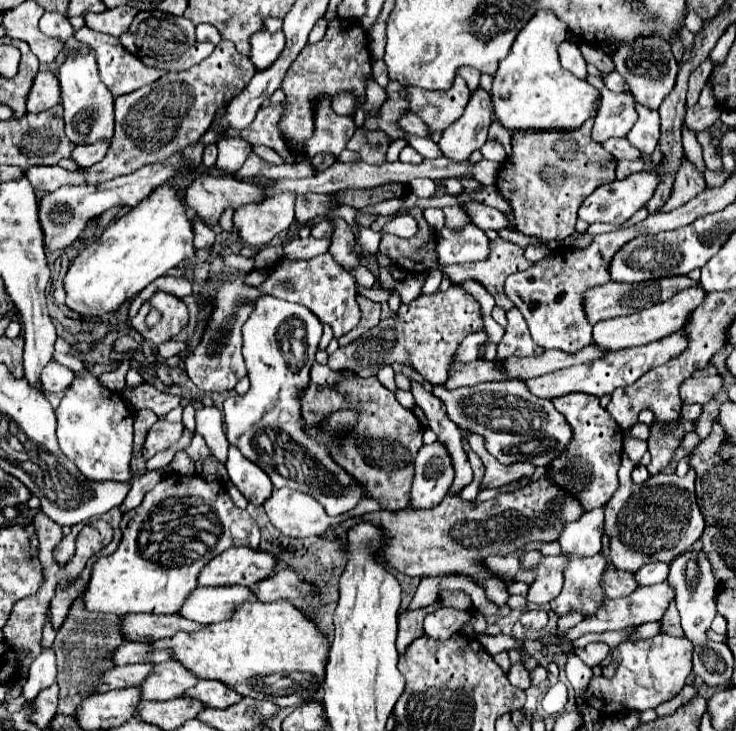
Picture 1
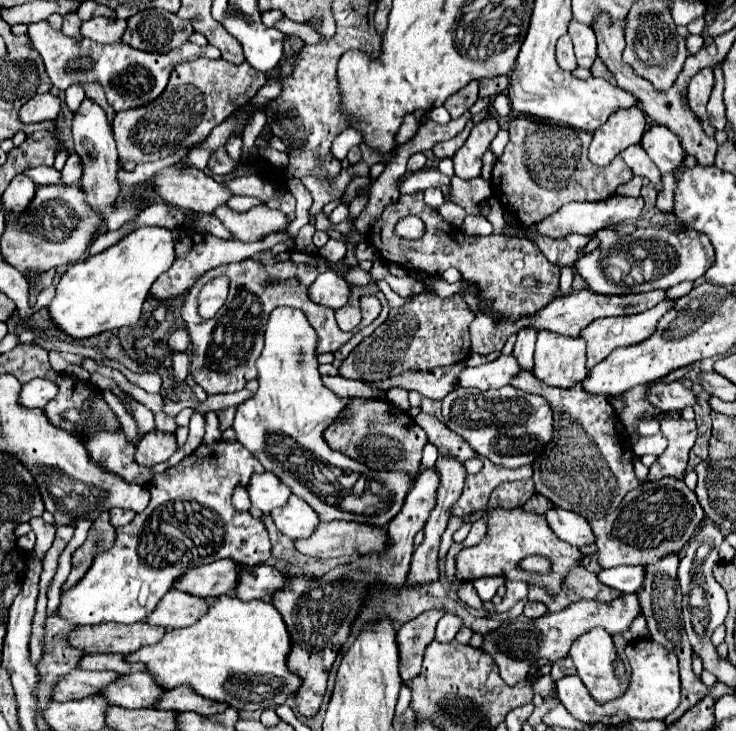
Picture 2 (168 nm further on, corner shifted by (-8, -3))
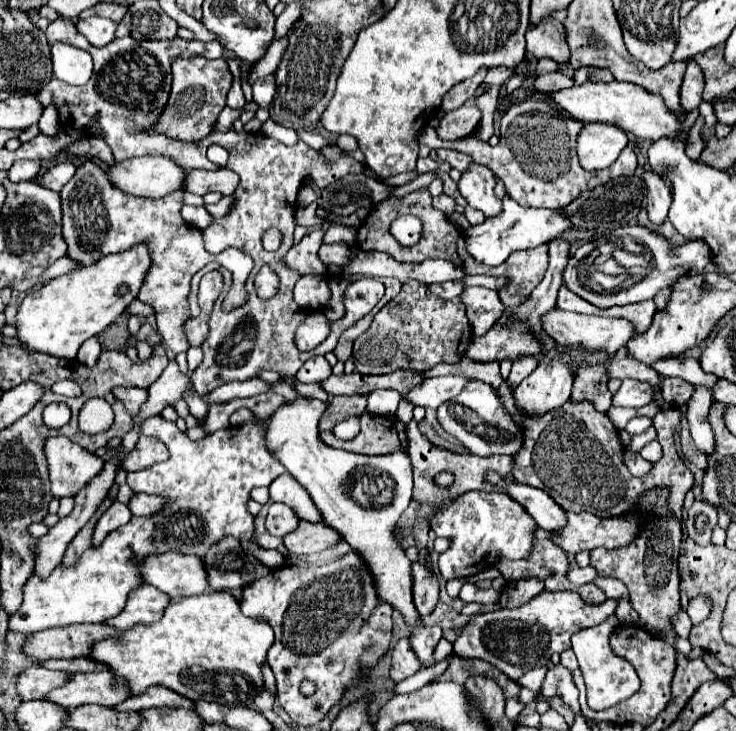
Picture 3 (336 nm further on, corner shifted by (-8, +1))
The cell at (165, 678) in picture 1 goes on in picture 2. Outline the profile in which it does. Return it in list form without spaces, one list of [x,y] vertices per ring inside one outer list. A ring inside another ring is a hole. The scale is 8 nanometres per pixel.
[[[134,672],[124,674],[112,684],[104,686],[98,694],[110,704],[110,706],[122,706],[122,708],[148,708],[152,706],[164,688],[160,688],[152,676],[146,672]]]

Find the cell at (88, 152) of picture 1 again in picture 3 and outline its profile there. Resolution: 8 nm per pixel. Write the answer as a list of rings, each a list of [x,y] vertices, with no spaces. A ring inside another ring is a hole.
[[[64,160],[64,162],[58,162],[56,166],[48,168],[48,170],[44,172],[44,176],[40,176],[40,178],[38,178],[38,182],[40,182],[42,186],[50,188],[50,190],[60,192],[60,190],[62,190],[62,186],[64,186],[72,176],[74,176],[74,172],[76,172],[74,162]]]

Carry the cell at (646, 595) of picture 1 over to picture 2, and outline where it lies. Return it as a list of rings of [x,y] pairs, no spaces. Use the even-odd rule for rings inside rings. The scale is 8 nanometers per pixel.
[[[622,594],[612,602],[580,600],[560,612],[546,612],[546,616],[528,622],[520,622],[520,620],[504,622],[500,624],[500,628],[494,628],[484,634],[484,642],[480,650],[486,650],[486,654],[490,654],[492,660],[498,664],[502,680],[508,686],[516,686],[520,680],[524,680],[530,674],[532,664],[536,664],[540,658],[550,658],[552,662],[564,658],[572,642],[582,634],[586,634],[588,630],[592,630],[594,626],[600,626],[610,634],[626,632],[638,614],[640,614],[640,604],[636,594]]]

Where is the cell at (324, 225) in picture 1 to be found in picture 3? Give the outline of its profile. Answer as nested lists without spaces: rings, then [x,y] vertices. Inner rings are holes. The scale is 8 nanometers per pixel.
[[[310,230],[300,244],[294,244],[288,254],[286,254],[286,262],[290,264],[290,268],[298,270],[300,274],[320,274],[326,272],[326,266],[322,264],[322,260],[318,258],[318,248],[322,246],[322,230]]]

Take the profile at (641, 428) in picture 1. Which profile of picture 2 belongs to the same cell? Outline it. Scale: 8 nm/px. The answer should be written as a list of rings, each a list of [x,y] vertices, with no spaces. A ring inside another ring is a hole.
[[[658,432],[650,438],[638,438],[634,444],[632,444],[632,450],[638,458],[642,458],[644,454],[654,454],[654,456],[660,456],[664,450],[666,450],[666,438]]]

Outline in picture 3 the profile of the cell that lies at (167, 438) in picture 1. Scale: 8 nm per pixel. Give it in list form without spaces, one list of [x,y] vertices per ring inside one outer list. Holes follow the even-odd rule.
[[[140,436],[136,448],[132,452],[128,452],[128,456],[124,458],[122,464],[128,472],[134,472],[134,470],[150,468],[156,462],[164,462],[166,458],[168,458],[168,448],[166,448],[166,444],[162,444],[162,440]]]

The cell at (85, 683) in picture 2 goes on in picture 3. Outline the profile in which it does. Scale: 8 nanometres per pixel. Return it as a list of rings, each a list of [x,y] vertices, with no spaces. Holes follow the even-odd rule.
[[[28,668],[20,674],[18,680],[18,694],[24,700],[38,700],[44,698],[54,688],[60,688],[66,680],[70,680],[74,674],[60,672],[60,670],[48,670],[48,668]]]

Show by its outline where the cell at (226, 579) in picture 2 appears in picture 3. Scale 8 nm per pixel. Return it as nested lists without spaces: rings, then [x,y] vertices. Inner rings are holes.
[[[166,552],[162,556],[150,556],[142,566],[146,584],[156,586],[172,598],[198,596],[210,590],[208,572],[198,556],[182,556]]]

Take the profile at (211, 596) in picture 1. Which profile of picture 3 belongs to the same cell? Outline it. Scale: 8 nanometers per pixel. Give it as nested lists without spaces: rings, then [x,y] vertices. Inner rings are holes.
[[[142,586],[134,596],[130,596],[130,602],[126,604],[126,610],[122,616],[116,616],[114,620],[106,620],[106,624],[126,632],[134,628],[136,624],[154,624],[162,620],[162,614],[166,606],[170,604],[170,596],[160,592],[154,586]]]

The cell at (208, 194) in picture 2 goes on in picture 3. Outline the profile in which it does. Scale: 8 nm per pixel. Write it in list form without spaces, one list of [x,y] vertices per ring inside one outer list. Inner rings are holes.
[[[144,156],[116,162],[108,168],[114,186],[134,196],[162,198],[176,190],[184,190],[186,170],[166,156]]]

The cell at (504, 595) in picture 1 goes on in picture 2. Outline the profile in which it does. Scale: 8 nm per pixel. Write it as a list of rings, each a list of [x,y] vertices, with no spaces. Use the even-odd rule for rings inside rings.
[[[502,576],[478,578],[472,584],[474,584],[478,596],[486,602],[486,600],[490,600],[492,596],[496,595],[500,586],[505,584],[505,578],[502,578]]]

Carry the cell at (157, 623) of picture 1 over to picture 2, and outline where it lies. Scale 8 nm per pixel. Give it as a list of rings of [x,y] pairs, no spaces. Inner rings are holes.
[[[100,624],[100,626],[78,626],[66,640],[72,648],[84,654],[128,654],[142,646],[158,644],[166,628],[150,624]]]

